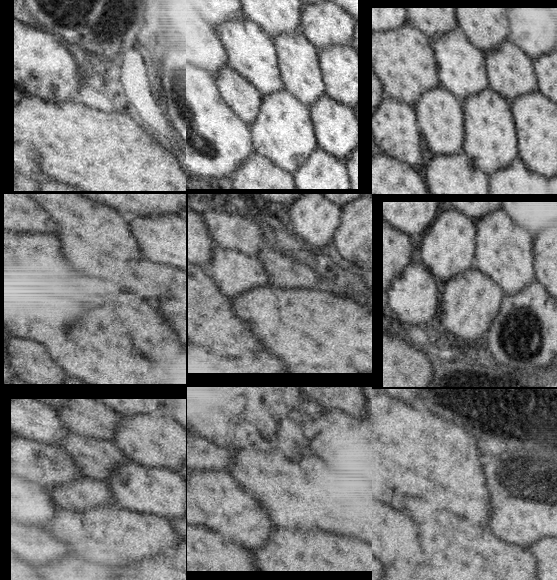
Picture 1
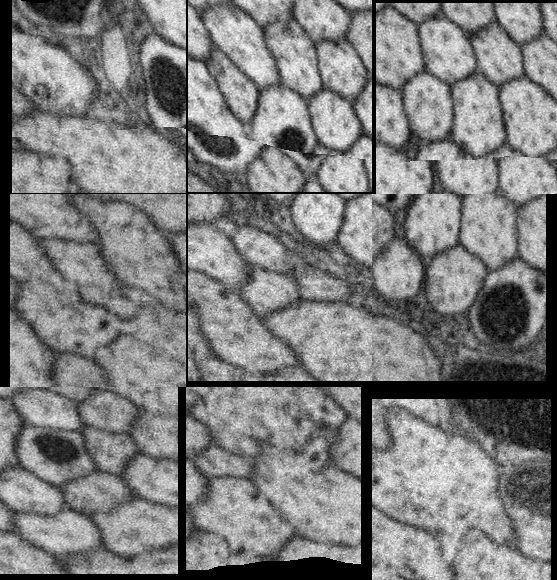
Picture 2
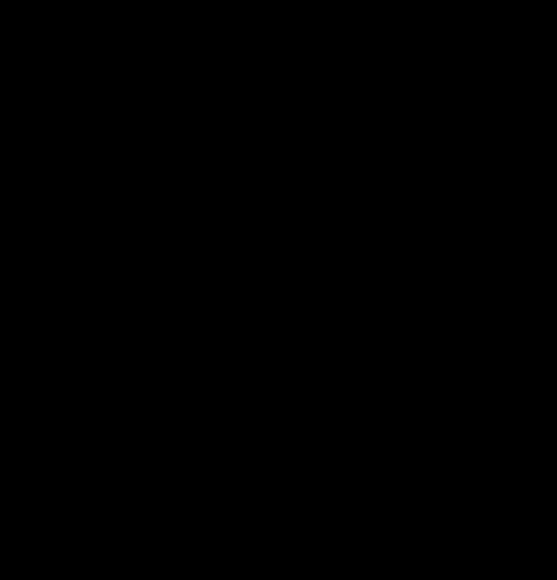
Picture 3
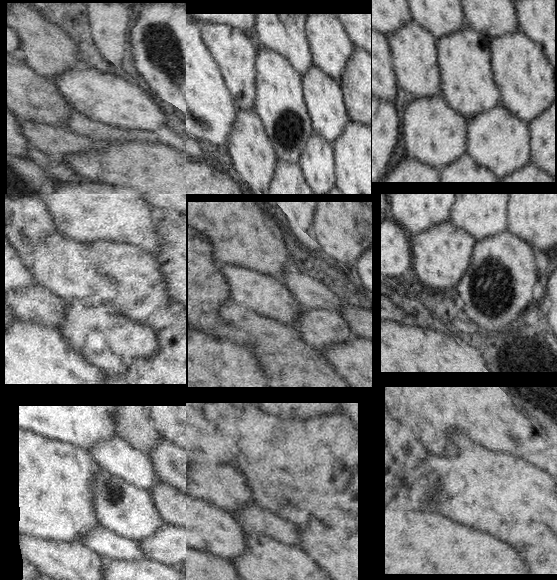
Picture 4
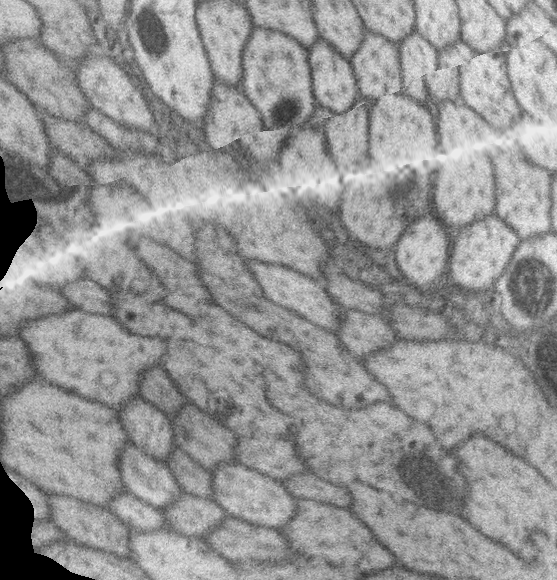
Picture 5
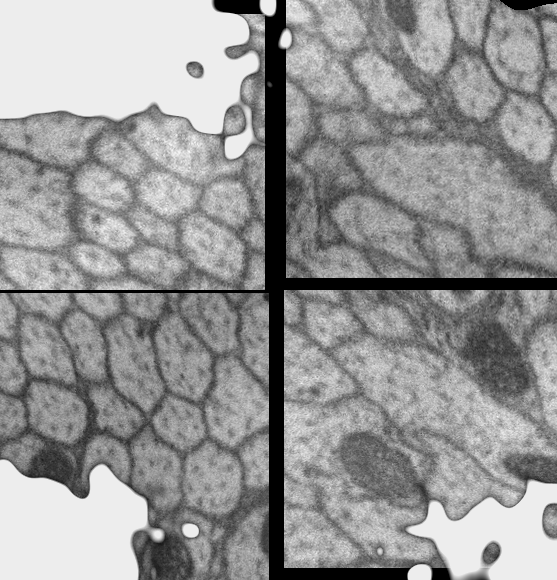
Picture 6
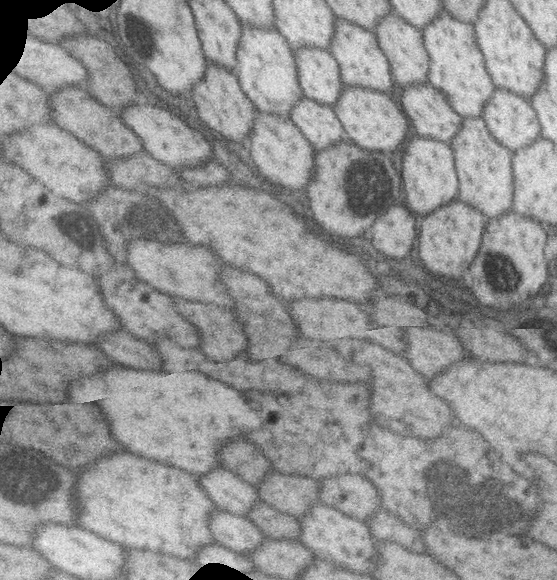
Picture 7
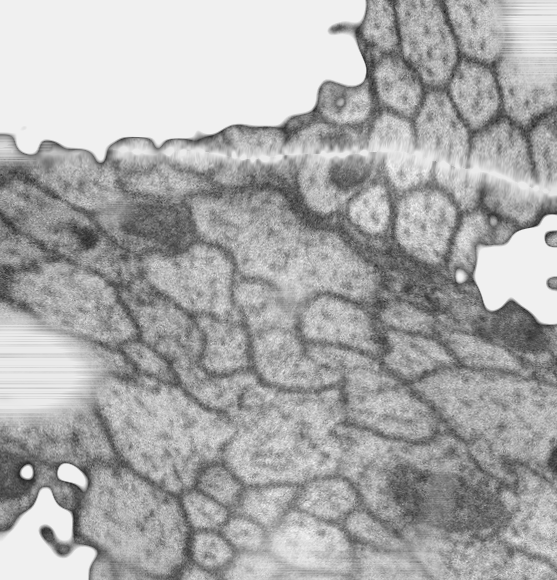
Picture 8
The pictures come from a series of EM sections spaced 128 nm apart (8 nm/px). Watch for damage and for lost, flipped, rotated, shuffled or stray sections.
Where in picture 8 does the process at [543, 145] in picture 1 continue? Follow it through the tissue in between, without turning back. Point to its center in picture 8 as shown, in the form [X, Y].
[475, 11]

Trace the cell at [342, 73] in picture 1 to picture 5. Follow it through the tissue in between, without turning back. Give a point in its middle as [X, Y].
[340, 22]

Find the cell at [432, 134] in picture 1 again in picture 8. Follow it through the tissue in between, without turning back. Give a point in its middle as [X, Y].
[376, 16]

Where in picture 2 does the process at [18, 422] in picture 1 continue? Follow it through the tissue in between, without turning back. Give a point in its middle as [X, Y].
[41, 408]

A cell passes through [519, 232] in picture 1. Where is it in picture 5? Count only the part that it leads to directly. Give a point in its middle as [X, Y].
[524, 189]

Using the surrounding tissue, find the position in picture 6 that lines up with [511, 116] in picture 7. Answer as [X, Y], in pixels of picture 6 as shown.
[176, 407]

